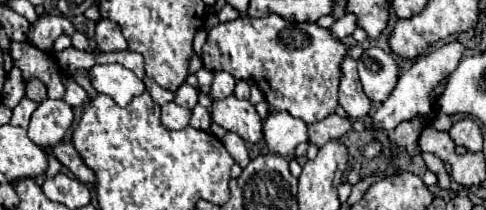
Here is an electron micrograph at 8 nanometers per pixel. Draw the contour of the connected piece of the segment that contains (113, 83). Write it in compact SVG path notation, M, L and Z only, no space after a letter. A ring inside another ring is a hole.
M118 63L94 65L90 69L90 81L98 93L112 97L120 107L128 105L134 97L146 91L144 81Z

